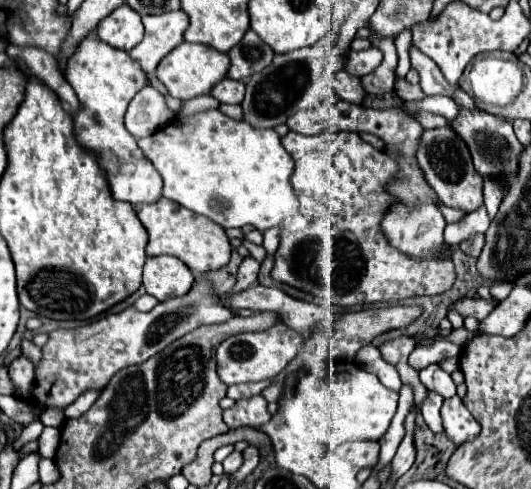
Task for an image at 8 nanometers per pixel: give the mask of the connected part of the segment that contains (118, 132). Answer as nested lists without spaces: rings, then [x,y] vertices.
[[[92,34],[80,44],[74,58],[68,60],[64,76],[80,100],[80,110],[74,114],[74,136],[86,152],[98,158],[112,198],[130,204],[156,202],[162,196],[162,178],[144,158],[136,138],[124,128],[126,106],[136,92],[150,84],[148,74],[130,58],[128,52],[106,46]]]

